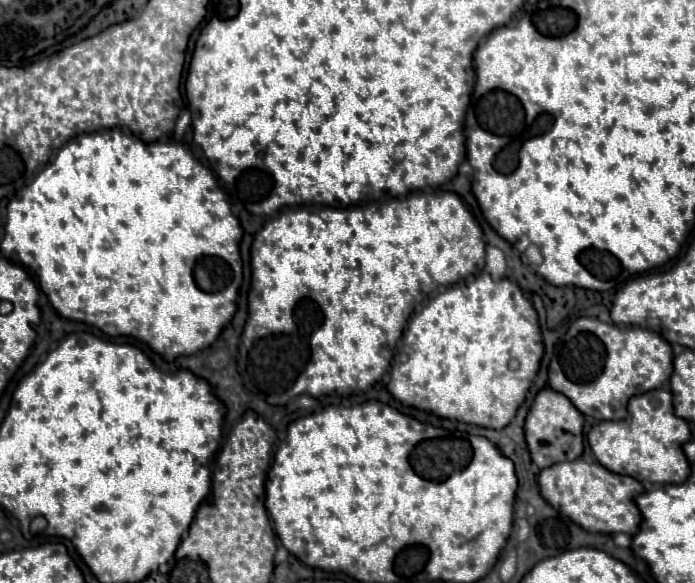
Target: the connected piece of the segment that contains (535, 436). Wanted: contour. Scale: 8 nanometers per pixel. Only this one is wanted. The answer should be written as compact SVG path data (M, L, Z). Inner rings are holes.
M544 388L536 394L534 404L526 416L524 424L524 434L526 434L526 444L532 462L538 468L548 468L554 462L570 462L580 458L584 444L582 444L582 428L584 428L584 416L574 408L574 404L562 396L560 392L554 392L550 388ZM554 442L560 446L560 456L554 456Z

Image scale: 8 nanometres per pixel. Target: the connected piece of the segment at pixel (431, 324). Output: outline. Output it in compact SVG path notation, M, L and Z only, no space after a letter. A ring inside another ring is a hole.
M480 272L476 278L466 282L468 284L452 286L436 294L430 304L408 322L400 348L394 356L390 382L386 388L404 406L432 412L438 418L502 430L524 402L540 366L538 356L542 356L544 346L538 316L532 304L522 296L518 284L508 278L492 280L490 274ZM514 358L520 362L518 370L508 368L508 362Z

